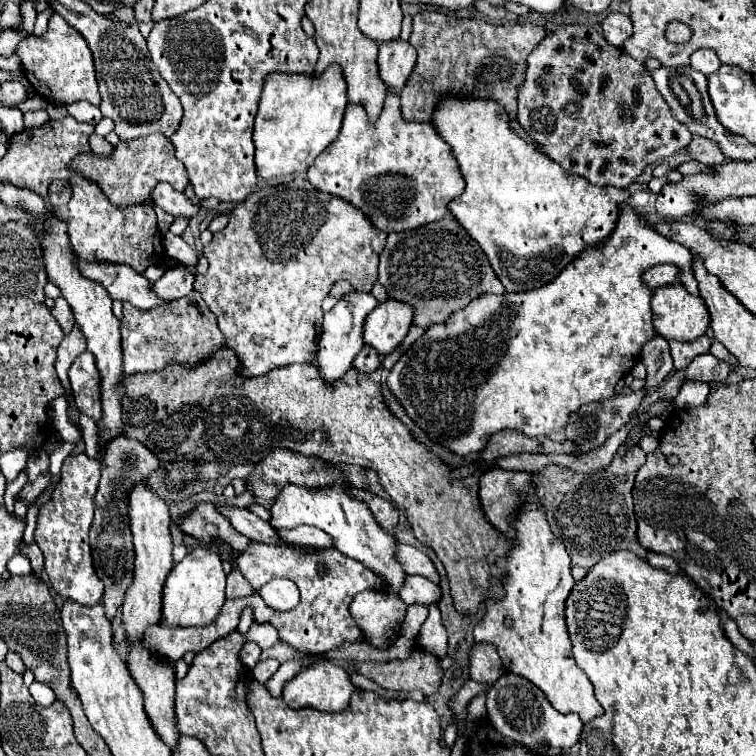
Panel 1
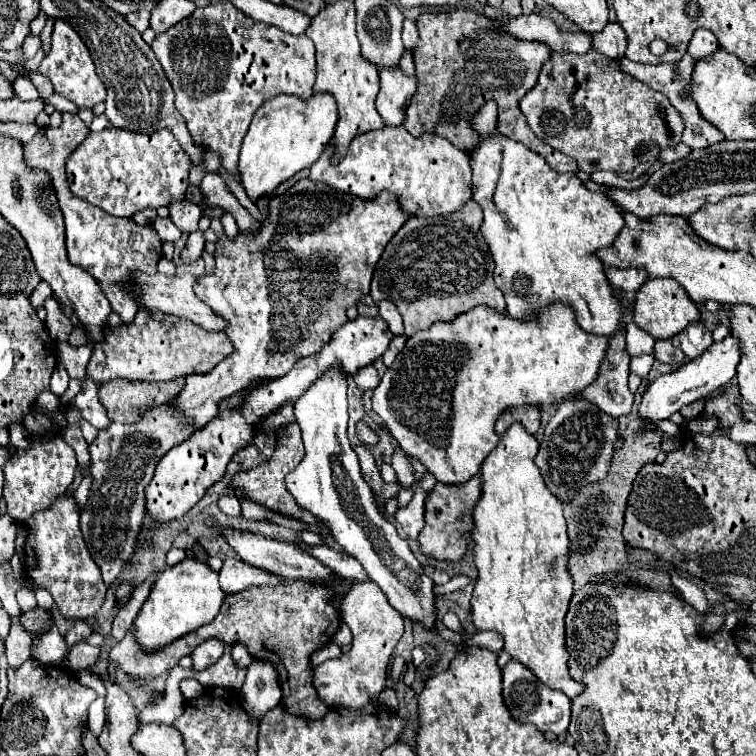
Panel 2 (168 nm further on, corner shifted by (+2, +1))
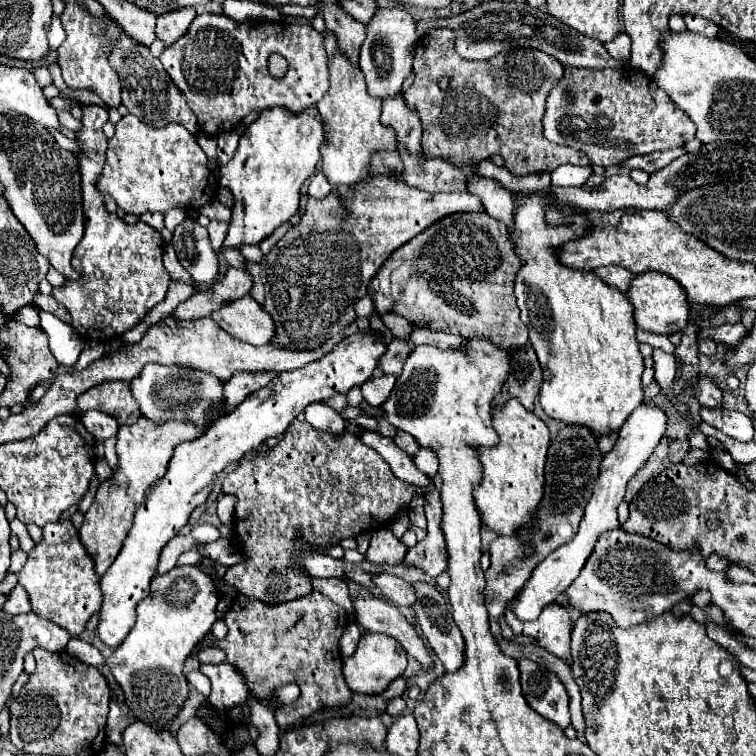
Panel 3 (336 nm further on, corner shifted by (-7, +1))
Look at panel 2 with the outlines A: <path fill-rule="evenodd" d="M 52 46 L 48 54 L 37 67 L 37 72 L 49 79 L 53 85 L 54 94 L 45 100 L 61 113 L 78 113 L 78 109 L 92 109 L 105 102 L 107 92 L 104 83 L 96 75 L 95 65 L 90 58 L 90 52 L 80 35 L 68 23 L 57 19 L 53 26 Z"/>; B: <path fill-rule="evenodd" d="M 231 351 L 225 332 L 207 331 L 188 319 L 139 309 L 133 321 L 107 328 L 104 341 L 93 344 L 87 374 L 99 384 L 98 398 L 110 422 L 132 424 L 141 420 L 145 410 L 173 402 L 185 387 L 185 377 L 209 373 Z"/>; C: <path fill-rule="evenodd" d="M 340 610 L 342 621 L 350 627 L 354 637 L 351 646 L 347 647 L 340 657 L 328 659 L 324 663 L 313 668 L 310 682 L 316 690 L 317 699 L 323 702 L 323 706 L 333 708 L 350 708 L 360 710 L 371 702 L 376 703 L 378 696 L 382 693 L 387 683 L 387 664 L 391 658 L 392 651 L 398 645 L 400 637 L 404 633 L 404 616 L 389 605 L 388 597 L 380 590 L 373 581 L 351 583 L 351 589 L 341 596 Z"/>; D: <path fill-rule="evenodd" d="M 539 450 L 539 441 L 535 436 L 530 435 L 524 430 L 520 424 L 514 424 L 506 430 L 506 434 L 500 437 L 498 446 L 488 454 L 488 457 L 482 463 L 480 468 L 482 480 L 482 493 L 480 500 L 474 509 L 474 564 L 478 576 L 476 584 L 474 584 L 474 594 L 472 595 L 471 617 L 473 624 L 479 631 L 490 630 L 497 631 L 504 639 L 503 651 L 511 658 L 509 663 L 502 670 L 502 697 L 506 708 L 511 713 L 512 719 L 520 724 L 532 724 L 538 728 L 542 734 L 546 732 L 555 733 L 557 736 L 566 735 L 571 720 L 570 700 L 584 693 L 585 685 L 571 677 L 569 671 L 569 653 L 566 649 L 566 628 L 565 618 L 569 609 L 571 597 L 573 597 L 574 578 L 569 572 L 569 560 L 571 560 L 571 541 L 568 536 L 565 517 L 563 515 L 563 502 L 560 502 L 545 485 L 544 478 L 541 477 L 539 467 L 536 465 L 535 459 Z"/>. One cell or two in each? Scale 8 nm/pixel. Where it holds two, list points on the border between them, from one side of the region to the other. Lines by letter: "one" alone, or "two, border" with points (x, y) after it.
A: two, border (54, 93), (66, 96), (78, 108)
B: two, border (184, 378), (178, 377), (161, 382), (129, 380), (119, 377), (111, 378), (99, 384)
C: one
D: two, border (511, 660), (521, 662), (542, 682), (550, 688), (560, 690), (569, 700)

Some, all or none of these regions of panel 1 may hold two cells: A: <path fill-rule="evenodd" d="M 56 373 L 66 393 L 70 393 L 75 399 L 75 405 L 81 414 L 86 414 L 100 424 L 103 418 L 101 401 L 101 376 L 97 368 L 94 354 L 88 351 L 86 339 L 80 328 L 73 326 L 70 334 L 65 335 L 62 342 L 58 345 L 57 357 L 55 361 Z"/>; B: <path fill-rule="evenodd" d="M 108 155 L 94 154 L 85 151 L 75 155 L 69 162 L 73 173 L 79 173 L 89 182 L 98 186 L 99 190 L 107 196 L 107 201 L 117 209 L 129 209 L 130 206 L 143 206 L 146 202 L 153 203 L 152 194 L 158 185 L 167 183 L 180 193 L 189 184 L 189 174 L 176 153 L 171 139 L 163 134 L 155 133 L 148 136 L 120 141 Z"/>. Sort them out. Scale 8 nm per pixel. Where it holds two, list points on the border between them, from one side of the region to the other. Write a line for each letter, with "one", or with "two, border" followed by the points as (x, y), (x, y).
A: two, border (86, 349), (68, 368), (67, 376), (70, 392)
B: one

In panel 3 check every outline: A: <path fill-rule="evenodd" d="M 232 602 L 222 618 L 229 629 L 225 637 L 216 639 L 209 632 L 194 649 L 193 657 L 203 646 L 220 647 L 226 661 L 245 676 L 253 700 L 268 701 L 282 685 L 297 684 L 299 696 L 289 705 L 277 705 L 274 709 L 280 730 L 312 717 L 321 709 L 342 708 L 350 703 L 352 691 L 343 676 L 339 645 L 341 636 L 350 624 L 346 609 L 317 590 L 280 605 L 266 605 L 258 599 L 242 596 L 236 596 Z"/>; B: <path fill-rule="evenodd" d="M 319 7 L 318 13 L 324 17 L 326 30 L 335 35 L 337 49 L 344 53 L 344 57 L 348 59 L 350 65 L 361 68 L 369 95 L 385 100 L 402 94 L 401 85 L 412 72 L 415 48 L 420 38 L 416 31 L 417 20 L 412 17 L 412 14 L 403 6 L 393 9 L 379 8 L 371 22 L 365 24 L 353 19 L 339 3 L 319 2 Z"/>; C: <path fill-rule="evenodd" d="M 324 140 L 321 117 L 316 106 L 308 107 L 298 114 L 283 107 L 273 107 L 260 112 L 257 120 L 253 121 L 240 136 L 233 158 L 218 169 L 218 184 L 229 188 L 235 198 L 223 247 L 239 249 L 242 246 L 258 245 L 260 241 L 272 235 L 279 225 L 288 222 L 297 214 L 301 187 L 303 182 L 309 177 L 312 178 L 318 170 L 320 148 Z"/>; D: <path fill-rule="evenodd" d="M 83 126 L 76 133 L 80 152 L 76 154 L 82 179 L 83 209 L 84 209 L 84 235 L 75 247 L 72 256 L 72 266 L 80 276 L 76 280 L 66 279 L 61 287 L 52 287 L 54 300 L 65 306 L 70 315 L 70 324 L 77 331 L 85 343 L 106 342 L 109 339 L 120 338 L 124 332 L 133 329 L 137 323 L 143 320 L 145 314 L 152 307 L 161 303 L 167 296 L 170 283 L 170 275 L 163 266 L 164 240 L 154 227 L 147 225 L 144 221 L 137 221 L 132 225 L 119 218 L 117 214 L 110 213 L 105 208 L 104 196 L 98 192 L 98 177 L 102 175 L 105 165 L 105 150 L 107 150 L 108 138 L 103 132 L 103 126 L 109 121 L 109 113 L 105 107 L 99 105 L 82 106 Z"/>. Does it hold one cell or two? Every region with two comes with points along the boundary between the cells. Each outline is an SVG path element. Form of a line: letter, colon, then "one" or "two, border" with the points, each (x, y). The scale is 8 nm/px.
A: one
B: two, border (366, 24), (364, 40), (358, 54), (358, 65)
C: one
D: one

